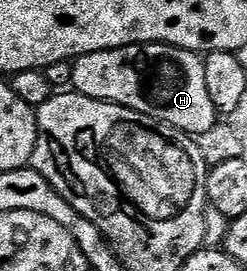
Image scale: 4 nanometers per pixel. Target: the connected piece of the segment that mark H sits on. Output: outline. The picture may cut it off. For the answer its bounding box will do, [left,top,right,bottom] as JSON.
[72,43,220,135]

